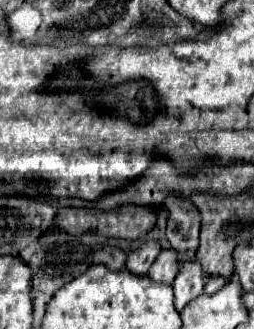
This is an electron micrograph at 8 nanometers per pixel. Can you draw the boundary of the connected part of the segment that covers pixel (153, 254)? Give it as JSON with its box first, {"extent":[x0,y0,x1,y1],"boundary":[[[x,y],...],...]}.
{"extent":[125,241,159,275],"boundary":[[[149,241],[141,249],[131,251],[127,255],[127,267],[125,269],[133,275],[147,275],[149,267],[157,259],[157,255],[159,255],[159,245],[155,241]]]}

